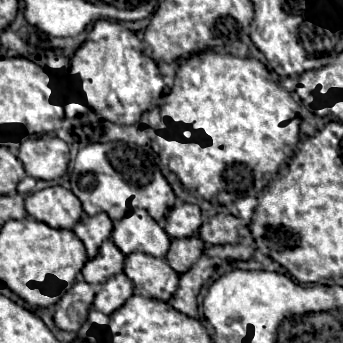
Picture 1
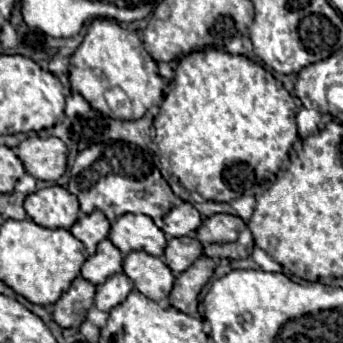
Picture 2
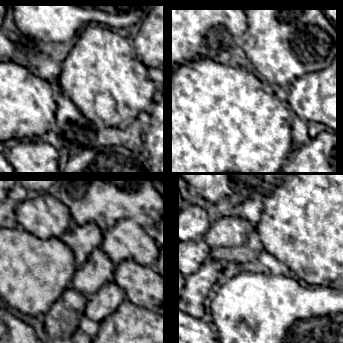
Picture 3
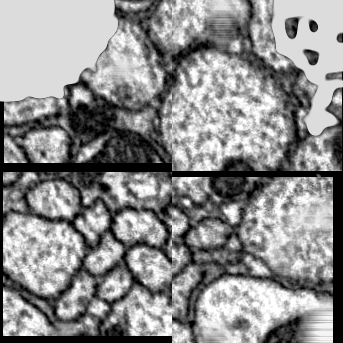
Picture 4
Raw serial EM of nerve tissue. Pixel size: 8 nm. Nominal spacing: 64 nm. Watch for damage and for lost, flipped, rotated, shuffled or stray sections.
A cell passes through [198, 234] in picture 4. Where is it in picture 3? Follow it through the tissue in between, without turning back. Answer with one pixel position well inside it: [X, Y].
[227, 232]

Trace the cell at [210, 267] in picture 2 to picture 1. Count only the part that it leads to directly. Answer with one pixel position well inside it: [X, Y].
[191, 282]

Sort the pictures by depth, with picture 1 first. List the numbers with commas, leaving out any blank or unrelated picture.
1, 3, 2, 4

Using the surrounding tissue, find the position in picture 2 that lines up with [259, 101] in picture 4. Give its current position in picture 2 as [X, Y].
[260, 102]

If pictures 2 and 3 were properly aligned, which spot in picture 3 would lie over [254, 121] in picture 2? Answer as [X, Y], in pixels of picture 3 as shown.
[247, 131]

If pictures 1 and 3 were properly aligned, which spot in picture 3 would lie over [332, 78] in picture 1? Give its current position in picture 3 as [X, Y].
[325, 88]

